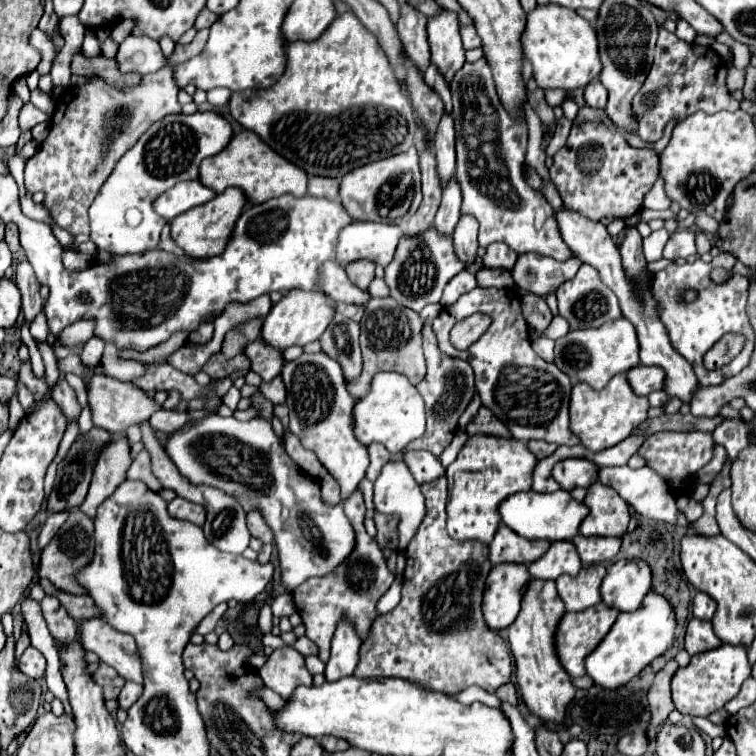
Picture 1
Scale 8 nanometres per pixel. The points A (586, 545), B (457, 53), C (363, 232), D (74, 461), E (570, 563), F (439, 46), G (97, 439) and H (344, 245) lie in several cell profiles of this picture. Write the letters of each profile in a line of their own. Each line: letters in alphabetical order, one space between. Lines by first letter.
A
B F
C H
D G
E

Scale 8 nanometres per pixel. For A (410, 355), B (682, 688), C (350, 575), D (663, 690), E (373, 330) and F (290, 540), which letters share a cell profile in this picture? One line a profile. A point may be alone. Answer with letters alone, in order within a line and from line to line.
A E
B
C
D
F

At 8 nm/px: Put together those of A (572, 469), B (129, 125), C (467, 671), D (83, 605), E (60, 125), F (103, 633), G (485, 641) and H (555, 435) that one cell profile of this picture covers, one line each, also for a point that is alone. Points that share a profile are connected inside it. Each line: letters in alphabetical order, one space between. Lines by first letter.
A
B E
C G
D
F
H

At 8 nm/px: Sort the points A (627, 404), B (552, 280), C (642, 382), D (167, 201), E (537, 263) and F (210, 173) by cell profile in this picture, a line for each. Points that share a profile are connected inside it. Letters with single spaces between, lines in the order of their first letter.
A
B E
C
D
F

